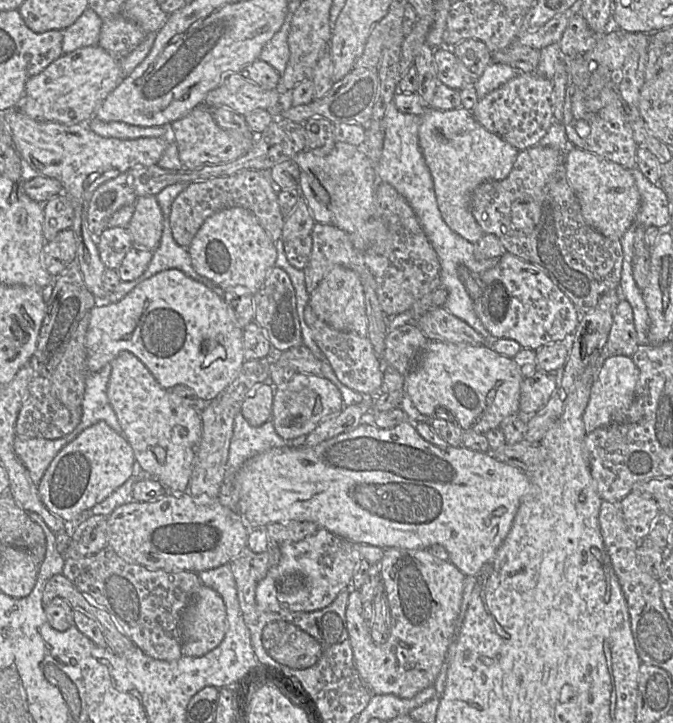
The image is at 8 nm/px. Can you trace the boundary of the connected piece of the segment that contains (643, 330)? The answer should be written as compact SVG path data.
M635 220L620 238L623 249L621 279L618 289L621 297L626 299L634 314L634 324L640 344L648 343L649 315L642 290L637 286L632 271L634 257Z

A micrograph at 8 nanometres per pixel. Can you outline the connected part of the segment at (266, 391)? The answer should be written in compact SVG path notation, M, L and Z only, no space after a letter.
M270 382L263 383L241 402L240 413L251 426L261 426L271 419L274 391Z

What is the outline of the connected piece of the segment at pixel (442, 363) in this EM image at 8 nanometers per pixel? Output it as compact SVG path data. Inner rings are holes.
M429 340L415 366L405 375L405 394L424 416L448 412L463 431L486 434L519 413L523 381L516 362L484 345Z

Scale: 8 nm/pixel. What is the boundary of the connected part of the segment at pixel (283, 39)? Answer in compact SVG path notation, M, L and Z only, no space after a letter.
M288 9L287 17L280 30L264 46L260 59L270 64L281 76L285 72L289 59L289 33L295 13L290 13Z

